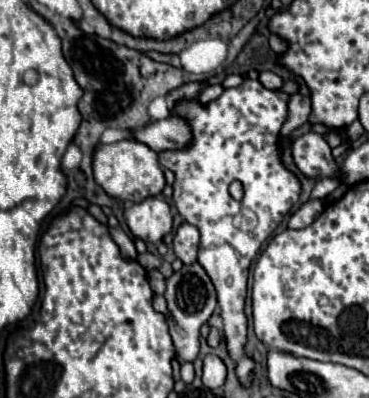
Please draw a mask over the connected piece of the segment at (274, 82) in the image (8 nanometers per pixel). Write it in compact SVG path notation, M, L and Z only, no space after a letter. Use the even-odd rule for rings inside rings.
M261 72L259 81L267 87L267 89L279 89L283 85L283 80L273 72Z

